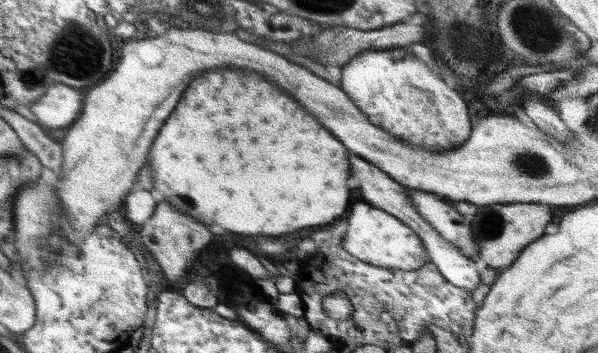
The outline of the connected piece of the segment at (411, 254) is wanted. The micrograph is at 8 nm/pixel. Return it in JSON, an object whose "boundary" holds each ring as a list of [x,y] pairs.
{"boundary":[[[356,203],[348,213],[348,227],[343,248],[360,261],[386,269],[412,271],[429,261],[423,241],[403,221],[372,204]]]}

